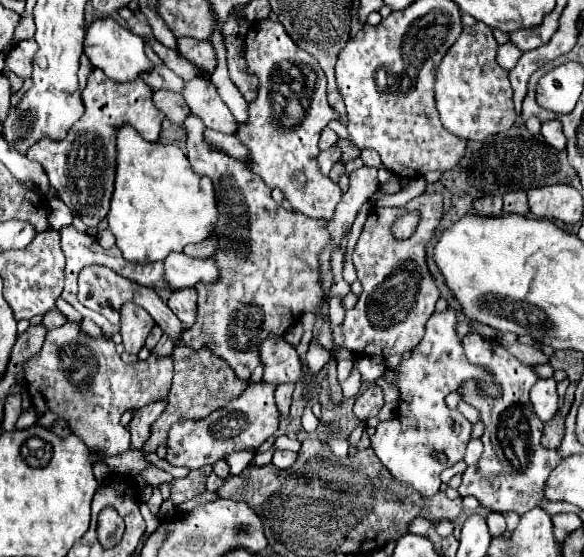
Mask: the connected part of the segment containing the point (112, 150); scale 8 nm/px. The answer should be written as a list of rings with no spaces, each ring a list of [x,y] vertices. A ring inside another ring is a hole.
[[[93,69],[87,79],[83,103],[85,115],[71,127],[63,141],[51,143],[51,139],[43,139],[43,143],[35,143],[27,157],[43,165],[51,187],[57,189],[59,199],[71,207],[73,215],[93,219],[95,227],[109,213],[117,167],[117,131],[131,125],[141,137],[147,137],[147,141],[157,141],[165,115],[151,103],[151,87],[145,81],[135,79],[135,83],[115,83],[99,69]]]

